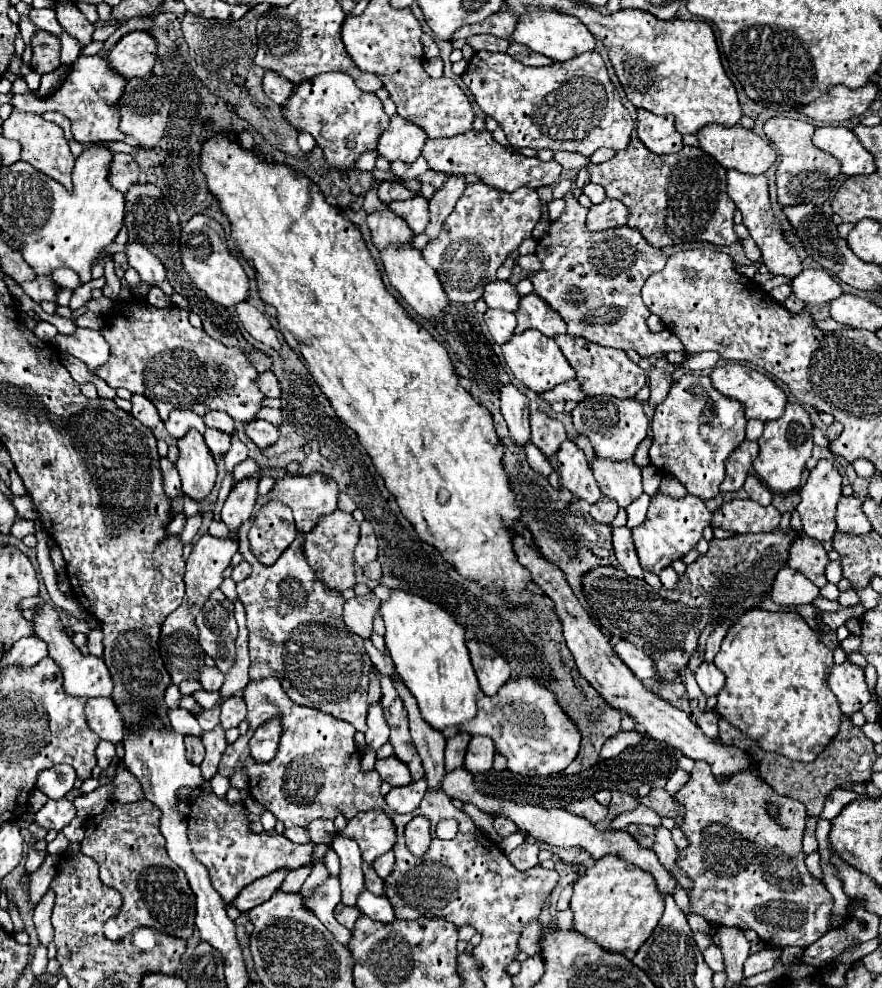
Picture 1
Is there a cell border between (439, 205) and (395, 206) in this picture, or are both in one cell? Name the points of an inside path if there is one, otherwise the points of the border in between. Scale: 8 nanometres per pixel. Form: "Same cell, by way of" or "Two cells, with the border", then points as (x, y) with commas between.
Two cells, with the border (425, 232), (425, 229), (427, 228), (427, 225), (430, 221), (428, 200)

